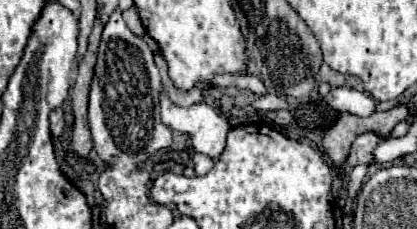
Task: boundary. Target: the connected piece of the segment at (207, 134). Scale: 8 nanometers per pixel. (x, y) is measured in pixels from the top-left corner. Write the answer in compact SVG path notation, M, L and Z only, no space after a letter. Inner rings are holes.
M162 93L160 107L166 127L188 133L194 151L208 155L212 161L218 161L226 147L226 133L230 129L226 117L218 115L218 111L206 103L178 107L168 99L166 93Z

